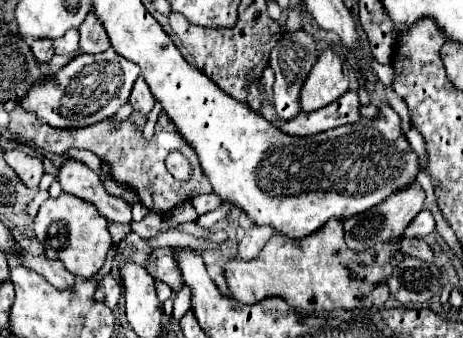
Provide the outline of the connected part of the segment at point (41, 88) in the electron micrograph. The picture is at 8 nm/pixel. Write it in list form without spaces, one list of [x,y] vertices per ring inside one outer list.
[[[113,48],[101,52],[101,54],[79,54],[75,60],[71,60],[65,68],[61,68],[53,78],[49,78],[47,84],[39,84],[31,88],[21,102],[23,108],[35,112],[41,120],[45,120],[49,126],[55,128],[83,128],[95,122],[101,122],[105,118],[111,118],[129,98],[133,82],[141,76],[141,68],[123,56],[117,56]]]

